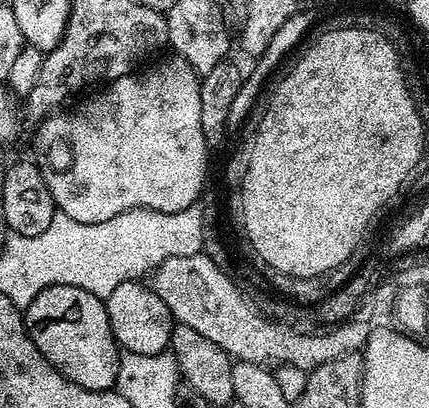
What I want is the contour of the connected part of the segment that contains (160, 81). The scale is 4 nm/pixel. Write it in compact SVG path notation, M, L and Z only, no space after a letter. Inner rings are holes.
M174 54L168 55L168 57L168 60L163 60L160 64L152 63L147 66L152 66L152 68L144 67L142 70L131 72L128 76L110 81L106 87L99 90L104 90L104 92L89 97L84 104L79 104L76 108L68 107L66 110L56 110L40 123L43 125L35 132L33 163L41 170L41 178L45 178L45 186L49 186L49 194L53 194L53 202L58 211L69 214L69 218L73 218L77 222L96 224L134 208L148 208L154 212L185 210L192 207L203 196L204 187L209 180L207 179L209 149L205 142L205 134L201 134L201 90L199 89L201 78L193 70L193 66L189 66L189 62L183 60L183 57Z

